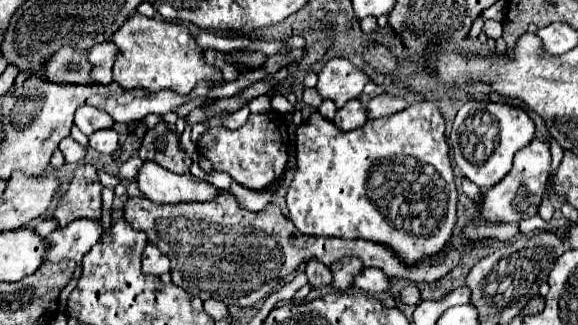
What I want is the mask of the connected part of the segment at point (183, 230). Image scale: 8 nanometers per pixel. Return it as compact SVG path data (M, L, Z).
M220 191L220 197L216 197L216 201L208 201L204 205L196 203L196 205L160 207L160 205L152 205L152 201L148 201L148 199L132 197L126 201L124 219L134 229L146 231L148 241L152 245L156 245L172 261L170 273L172 273L174 285L180 285L182 289L186 289L194 297L200 297L202 301L216 299L226 305L238 305L238 307L252 307L258 301L266 299L284 277L288 277L292 271L298 269L300 263L304 263L308 259L318 259L322 263L328 263L328 267L330 267L334 261L350 255L350 257L362 259L364 267L382 269L388 277L398 277L398 279L406 277L410 281L428 281L428 283L438 281L440 277L444 277L458 265L458 251L454 247L452 249L446 247L448 255L444 257L444 261L440 265L434 265L432 261L422 261L420 265L404 267L404 263L400 259L396 259L396 255L388 247L382 247L382 245L372 245L368 241L344 241L338 237L308 237L308 235L302 235L294 227L294 223L280 211L278 205L270 203L266 209L252 213L248 209L240 209L240 205L236 205L234 197L228 197L228 193L224 193L224 191Z

